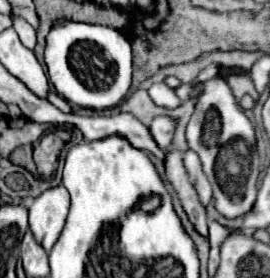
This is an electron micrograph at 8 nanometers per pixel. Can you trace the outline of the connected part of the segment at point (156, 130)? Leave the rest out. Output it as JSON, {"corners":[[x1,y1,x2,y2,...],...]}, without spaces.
{"corners":[[159,116,155,118,149,126,149,134,153,136,153,140,157,142,157,146,161,150,167,150,171,146,171,140,173,140,173,132,175,132,175,122,167,116]]}

